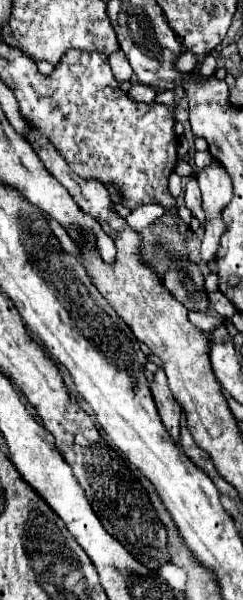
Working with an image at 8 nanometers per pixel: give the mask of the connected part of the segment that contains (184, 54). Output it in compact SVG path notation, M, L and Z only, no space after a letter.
M183 46L179 58L175 60L175 68L177 68L181 74L189 74L189 72L195 70L195 66L197 66L197 58L195 58L189 50L185 50L185 46Z

